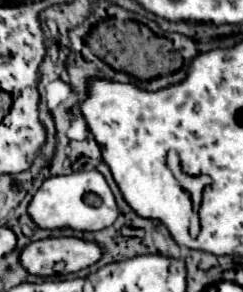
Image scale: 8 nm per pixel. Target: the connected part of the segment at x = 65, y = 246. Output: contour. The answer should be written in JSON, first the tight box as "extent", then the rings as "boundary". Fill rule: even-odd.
{"extent":[21,238,103,276],"boundary":[[[45,238],[39,242],[31,242],[23,254],[21,264],[37,276],[55,276],[79,272],[97,260],[103,258],[101,246],[97,242],[87,242],[81,238]],[[59,264],[65,264],[63,272],[57,270]]]}

